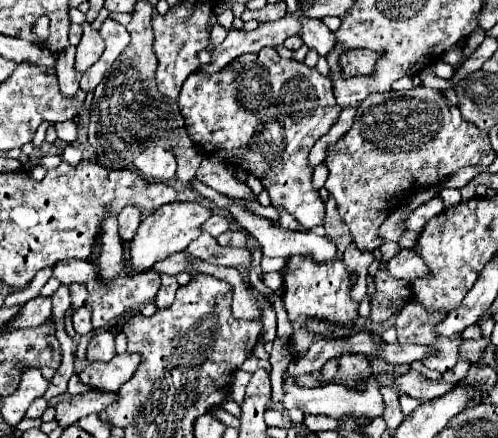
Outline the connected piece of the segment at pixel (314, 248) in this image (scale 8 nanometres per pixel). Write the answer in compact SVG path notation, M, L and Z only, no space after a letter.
M238 200L238 202L232 202L226 206L226 210L230 212L232 220L238 224L240 230L248 232L250 236L254 236L260 246L262 246L262 254L264 256L284 256L284 258L290 258L294 254L310 254L314 256L318 262L328 262L328 260L334 260L338 254L336 254L336 246L324 238L324 236L316 236L314 232L294 232L294 230L284 230L280 224L274 224L272 220L268 218L262 218L258 214L254 214L252 210L246 208L246 202L244 200Z

